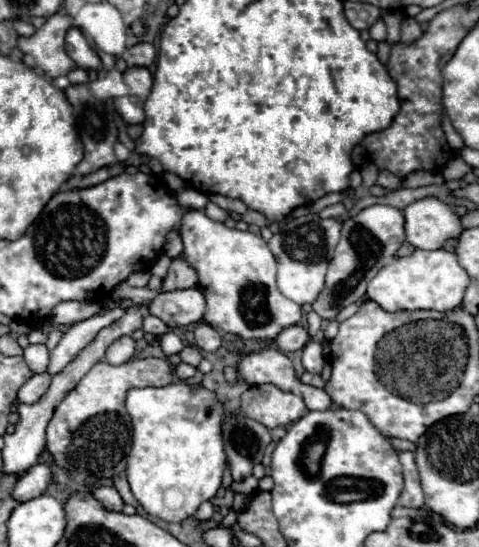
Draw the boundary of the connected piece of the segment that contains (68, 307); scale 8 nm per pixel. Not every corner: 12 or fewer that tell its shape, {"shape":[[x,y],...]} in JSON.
{"shape":[[61,301],[51,319],[73,325],[97,315],[93,301]]}

